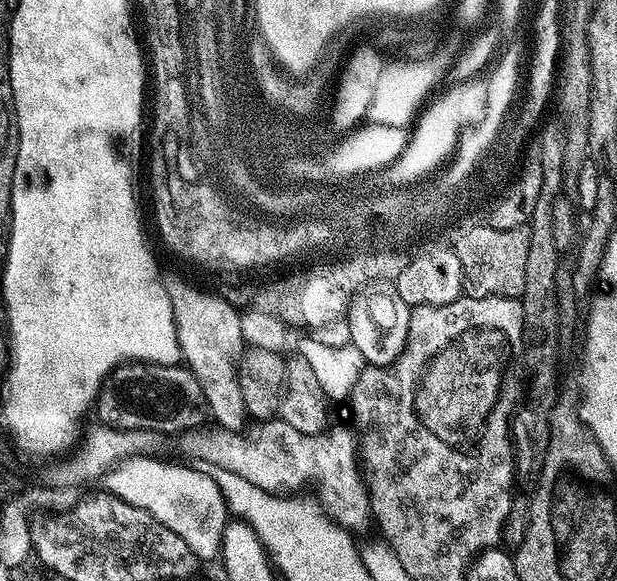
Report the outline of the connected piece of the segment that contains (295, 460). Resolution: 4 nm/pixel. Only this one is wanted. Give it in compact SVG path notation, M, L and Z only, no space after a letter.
M279 418L259 422L257 428L259 431L252 438L222 428L189 430L178 442L188 459L200 458L209 464L229 468L229 472L245 476L249 484L268 490L270 494L295 496L306 486L312 486L323 513L348 532L372 525L371 492L361 469L361 446L354 429L351 431L339 426L335 431L306 434L297 432L297 428Z

